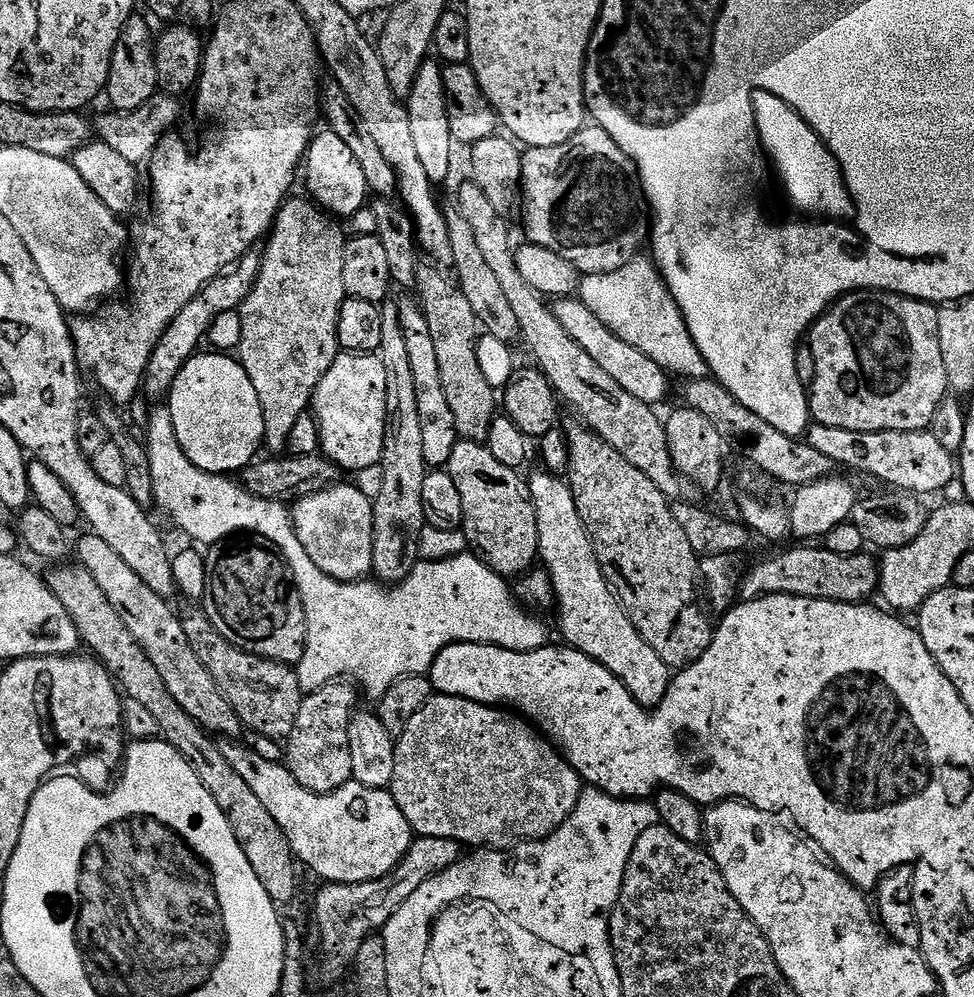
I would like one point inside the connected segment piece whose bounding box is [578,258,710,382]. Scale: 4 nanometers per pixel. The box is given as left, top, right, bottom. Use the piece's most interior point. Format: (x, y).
(634, 303)

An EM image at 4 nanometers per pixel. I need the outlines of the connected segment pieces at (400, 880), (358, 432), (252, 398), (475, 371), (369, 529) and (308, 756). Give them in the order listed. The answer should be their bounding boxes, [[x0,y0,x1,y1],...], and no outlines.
[[312,836,462,980],[310,351,386,474],[166,350,264,474],[414,262,498,442],[291,482,374,580],[286,682,358,794]]

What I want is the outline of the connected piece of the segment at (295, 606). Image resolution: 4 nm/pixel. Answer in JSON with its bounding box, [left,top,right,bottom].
[202,538,306,666]

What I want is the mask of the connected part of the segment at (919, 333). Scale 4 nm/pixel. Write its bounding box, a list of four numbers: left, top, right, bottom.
[806,290,950,432]

